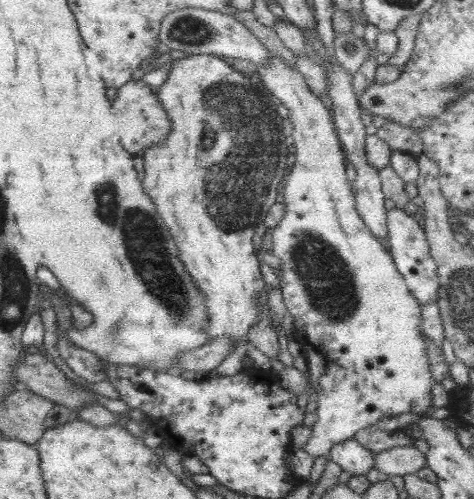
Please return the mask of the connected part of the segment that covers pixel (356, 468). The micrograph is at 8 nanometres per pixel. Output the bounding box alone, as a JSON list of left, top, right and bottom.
[326,438,373,476]

